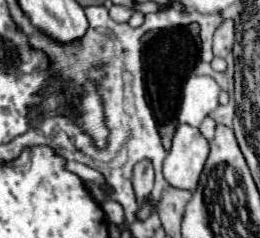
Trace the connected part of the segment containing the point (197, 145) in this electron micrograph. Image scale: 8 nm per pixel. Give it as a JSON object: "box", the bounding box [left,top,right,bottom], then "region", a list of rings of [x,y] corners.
{"box":[163,124,209,190],"region":[[[181,124],[173,136],[173,146],[163,162],[163,176],[173,188],[193,190],[205,166],[209,144],[203,134],[187,124]]]}

